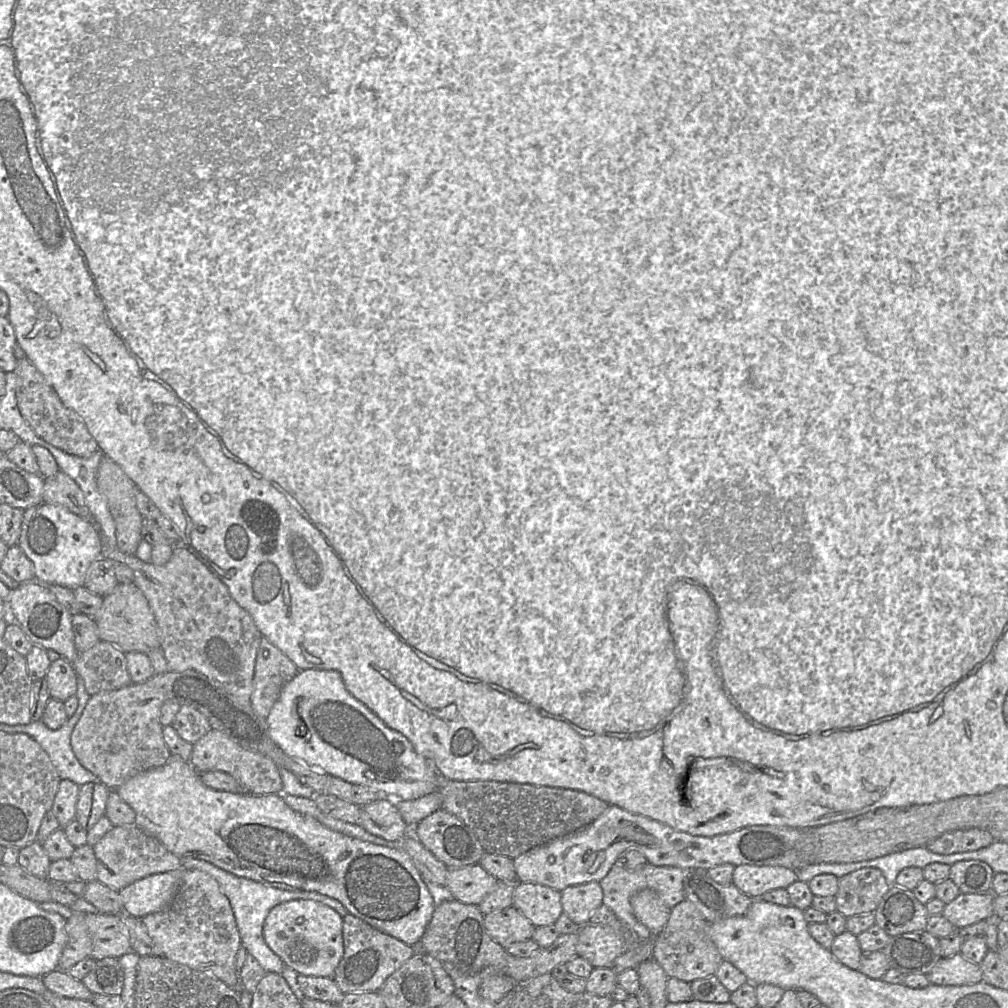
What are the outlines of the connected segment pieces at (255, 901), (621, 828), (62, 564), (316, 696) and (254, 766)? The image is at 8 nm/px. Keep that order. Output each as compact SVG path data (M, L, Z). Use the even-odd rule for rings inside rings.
M192 857L180 858L182 867L185 870L200 870L212 876L219 884L220 890L228 898L231 908L234 913L237 929L241 939L241 946L243 946L247 953L251 954L265 970L266 973L274 972L281 974L284 969L284 963L265 943L263 937L264 921L270 910L283 902L290 900L313 900L334 909L341 917L345 917L348 913L344 905L338 900L329 896L313 891L287 891L262 883L238 877L231 874L217 866L204 860L195 859Z
M608 805L589 825L534 847L514 858L513 863L518 882L542 884L559 892L569 886L601 881L619 856L628 849L639 851L654 866L708 870L728 863L735 867L742 864L782 866L796 872L804 868L803 853L800 853L802 831L790 827L758 825L712 837L695 836L618 806Z
M48 503L24 510L18 546L33 562L37 581L70 589L83 586L90 564L98 558L103 558L102 539L96 527L68 509Z
M336 670L299 671L282 689L266 717L273 742L289 757L346 782L366 786L387 795L388 799L414 800L438 790L440 775L431 759L419 755L411 742L388 726L346 689Z
M210 729L193 744L189 762L200 773L221 771L230 774L244 787L245 793L253 795L282 794L279 767L271 759L242 748L226 734L216 729Z

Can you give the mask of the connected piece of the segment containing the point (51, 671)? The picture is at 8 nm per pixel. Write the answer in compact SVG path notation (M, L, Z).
M61 657L51 662L45 675L51 698L66 701L77 694L77 674L72 663Z

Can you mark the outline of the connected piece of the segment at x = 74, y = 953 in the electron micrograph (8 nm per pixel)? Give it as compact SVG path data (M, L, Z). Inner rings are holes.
M72 912L66 920L67 943L61 953L58 969L68 971L79 961L90 957L92 940L86 924L85 912Z

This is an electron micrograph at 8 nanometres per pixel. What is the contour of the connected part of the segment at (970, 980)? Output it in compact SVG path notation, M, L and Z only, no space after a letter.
M961 953L941 958L927 974L930 984L939 986L966 986L982 981L979 964L975 964Z

